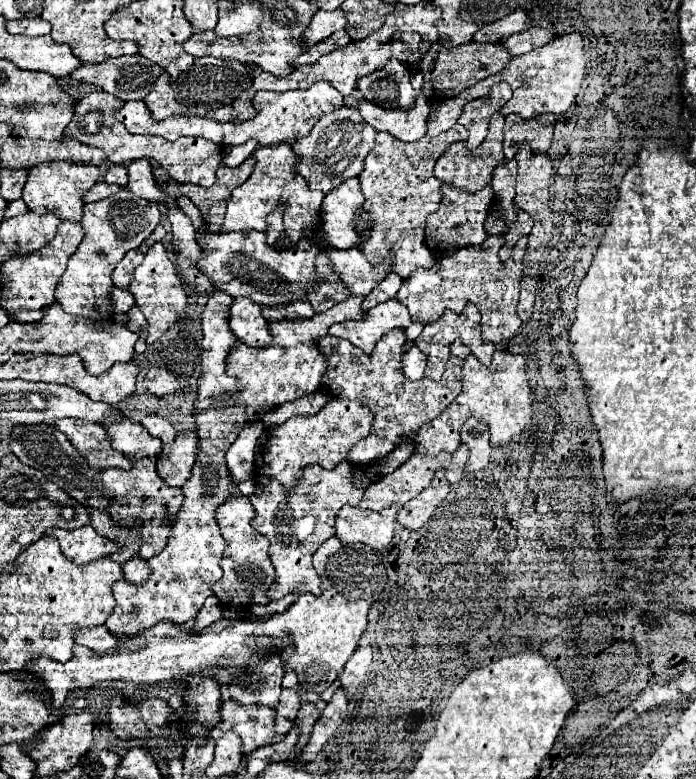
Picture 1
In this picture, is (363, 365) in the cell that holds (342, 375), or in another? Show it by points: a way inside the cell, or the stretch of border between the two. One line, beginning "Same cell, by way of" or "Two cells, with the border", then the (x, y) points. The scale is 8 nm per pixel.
Same cell, by way of (352, 367)

